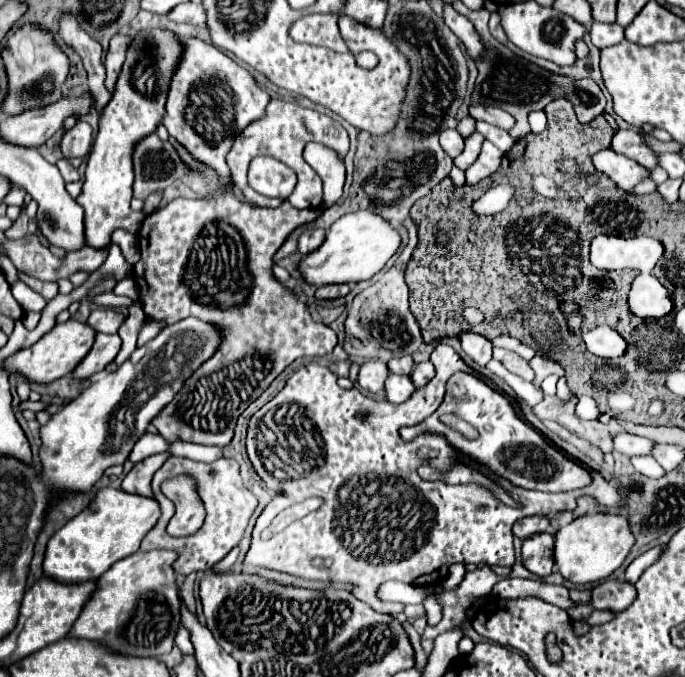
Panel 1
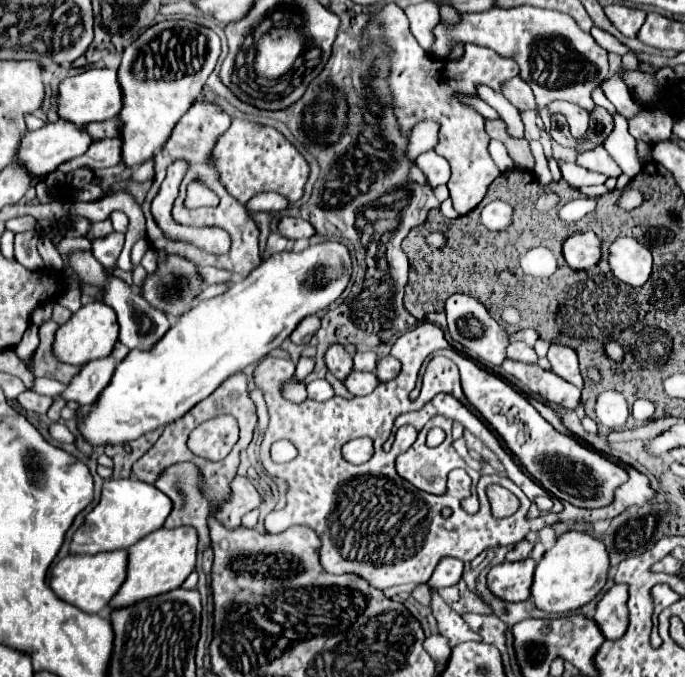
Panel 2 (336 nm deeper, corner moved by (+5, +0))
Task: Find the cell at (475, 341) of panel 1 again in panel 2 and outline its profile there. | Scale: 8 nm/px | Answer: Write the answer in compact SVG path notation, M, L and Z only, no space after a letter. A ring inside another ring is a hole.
M452 295L446 301L446 317L448 317L448 331L450 337L466 347L466 353L472 361L480 363L486 369L496 369L506 359L506 347L508 347L508 333L504 327L490 317L486 307L476 301L470 295Z

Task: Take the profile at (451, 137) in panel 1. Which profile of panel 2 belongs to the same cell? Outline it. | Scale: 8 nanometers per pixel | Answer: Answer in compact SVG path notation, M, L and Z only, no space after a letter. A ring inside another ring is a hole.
M426 151L426 153L418 155L416 165L426 173L430 187L438 187L442 183L448 183L448 179L450 179L448 161L444 157L436 155L436 151Z

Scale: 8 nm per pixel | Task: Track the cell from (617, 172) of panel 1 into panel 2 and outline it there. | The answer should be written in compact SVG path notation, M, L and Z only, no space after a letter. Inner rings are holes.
M562 163L560 165L562 177L574 185L574 187L584 187L584 185L600 185L606 183L606 175L600 175L598 171L590 171L586 167L580 167L578 163Z

